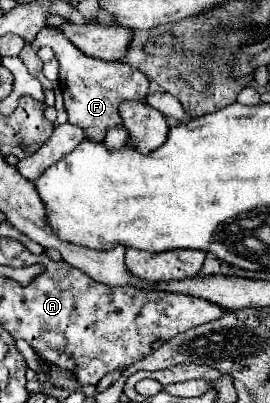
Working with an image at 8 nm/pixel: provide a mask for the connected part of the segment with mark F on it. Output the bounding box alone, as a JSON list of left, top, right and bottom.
[32,27,148,142]

